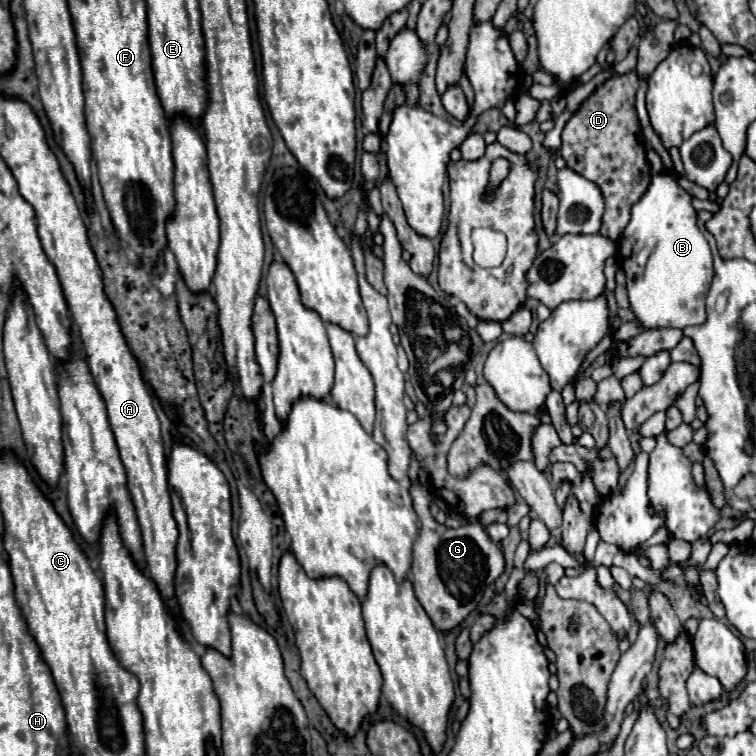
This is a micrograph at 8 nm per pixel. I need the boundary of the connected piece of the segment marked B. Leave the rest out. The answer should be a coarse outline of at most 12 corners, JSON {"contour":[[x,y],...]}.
{"contour":[[652,176],[618,242],[646,328],[706,318],[692,196]]}

